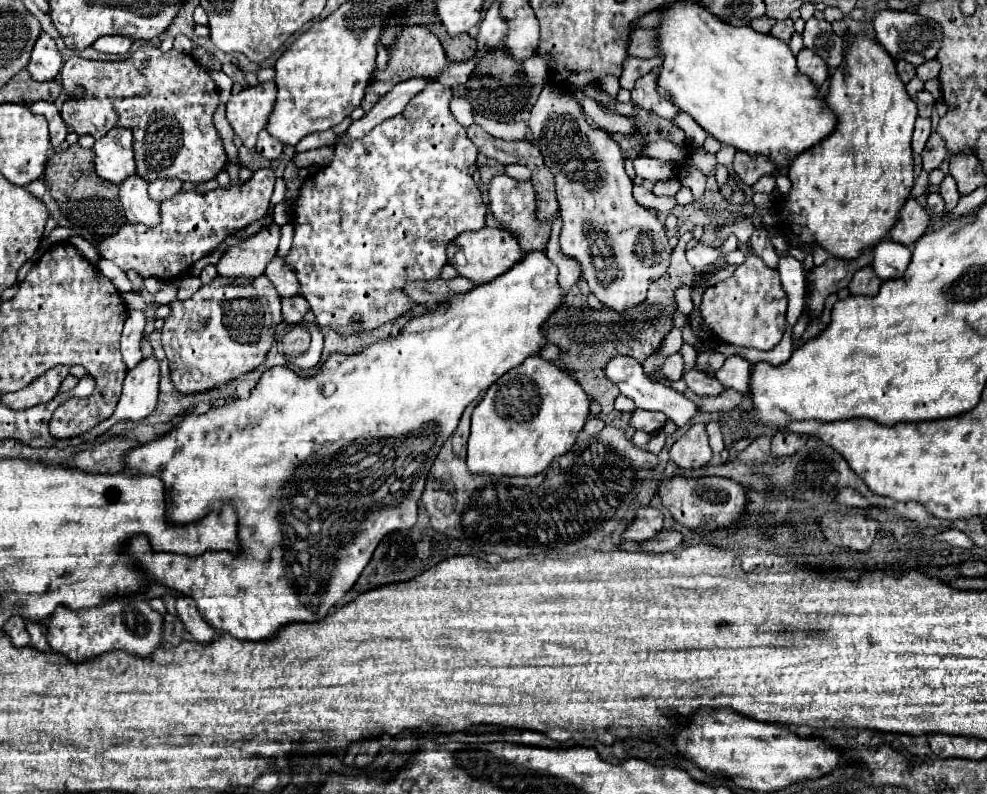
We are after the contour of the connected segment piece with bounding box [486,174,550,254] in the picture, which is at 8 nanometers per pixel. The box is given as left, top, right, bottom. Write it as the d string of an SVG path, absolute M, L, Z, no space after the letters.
M496 174L488 184L486 196L488 196L486 206L490 214L496 218L498 224L504 226L504 230L514 234L524 254L546 248L548 236L550 236L550 222L540 222L536 216L536 200L534 200L534 190L530 180L516 180L516 178L510 178L508 174Z

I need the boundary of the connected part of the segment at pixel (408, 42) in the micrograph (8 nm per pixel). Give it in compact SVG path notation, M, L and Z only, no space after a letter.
M408 26L404 28L404 32L400 32L398 36L398 42L394 46L394 50L390 52L390 62L388 62L388 68L386 70L376 70L374 76L372 76L372 82L370 82L370 88L362 100L362 108L364 112L372 110L372 106L390 90L394 88L396 84L400 82L406 82L410 78L434 78L438 76L444 68L448 66L448 60L446 60L446 54L436 38L436 34L428 32L426 28L422 26Z

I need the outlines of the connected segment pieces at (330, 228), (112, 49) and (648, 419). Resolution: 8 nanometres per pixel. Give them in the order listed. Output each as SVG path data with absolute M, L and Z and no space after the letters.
M428 82L426 88L422 92L418 92L404 108L402 114L392 116L388 120L384 120L382 124L378 124L376 128L372 128L364 138L354 140L350 144L338 144L334 148L334 160L320 168L316 174L312 174L310 178L306 178L306 182L302 184L298 202L294 206L294 244L286 256L286 262L298 272L298 280L300 280L300 294L308 300L318 326L328 326L332 330L336 330L338 334L352 334L356 330L366 332L366 330L374 330L384 322L396 320L400 314L408 312L414 302L402 292L404 284L408 280L432 280L440 276L440 270L444 264L448 264L446 260L446 244L456 238L458 234L462 234L464 230L480 230L486 226L484 218L486 218L486 206L482 202L482 196L478 192L478 186L474 184L472 176L470 176L470 168L476 164L476 146L472 144L472 140L466 136L466 128L462 124L456 122L456 118L450 112L450 102L452 102L452 88L444 86L440 82Z
M104 36L96 40L96 44L92 44L94 50L106 52L106 54L124 54L130 50L130 46L132 46L132 40L128 40L128 36Z
M634 410L630 414L630 420L628 420L628 426L634 428L634 430L644 430L644 432L654 432L654 430L660 430L666 422L666 416L660 414L660 412L652 412L652 410Z

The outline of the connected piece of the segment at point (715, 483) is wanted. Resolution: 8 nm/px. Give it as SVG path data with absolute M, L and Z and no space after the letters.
M674 476L666 484L658 484L658 494L662 504L672 512L674 520L686 528L728 528L728 524L738 522L748 510L748 494L744 486L720 476Z

